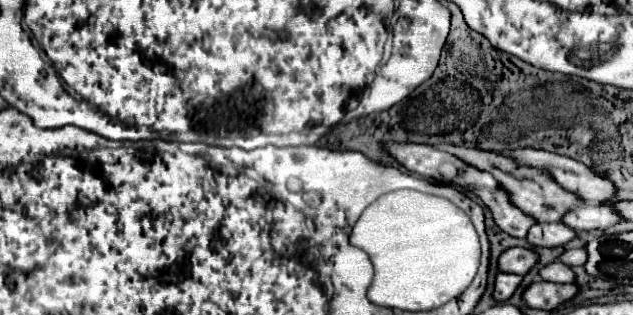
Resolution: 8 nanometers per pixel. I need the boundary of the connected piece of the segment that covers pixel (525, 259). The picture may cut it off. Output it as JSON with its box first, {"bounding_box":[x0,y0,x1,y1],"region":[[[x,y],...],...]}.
{"bounding_box":[497,247,537,275],"region":[[[511,247],[505,249],[499,255],[497,269],[505,273],[515,273],[515,275],[525,275],[533,265],[537,263],[537,253],[533,249],[521,249],[521,247]]]}

